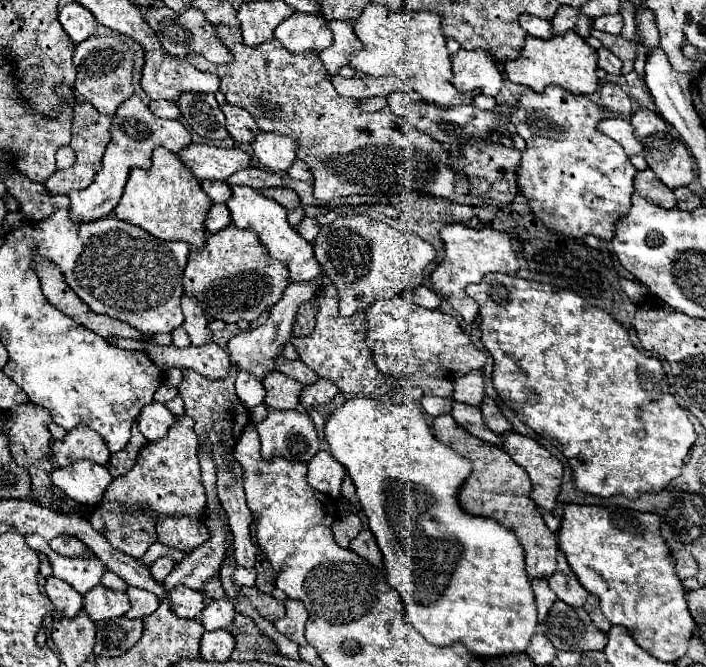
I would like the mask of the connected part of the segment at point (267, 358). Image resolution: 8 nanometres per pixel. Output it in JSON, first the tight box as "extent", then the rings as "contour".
{"extent":[228,279,322,381],"contour":[[[322,279],[320,283],[290,283],[282,295],[282,299],[272,307],[268,321],[254,329],[254,331],[246,331],[246,333],[238,333],[236,337],[232,337],[228,341],[228,351],[230,351],[230,361],[238,365],[238,369],[244,369],[248,373],[254,373],[260,381],[272,373],[276,369],[276,359],[282,355],[282,349],[288,345],[290,337],[292,337],[292,323],[296,317],[296,311],[300,307],[300,303],[310,301],[316,297],[316,291],[320,291]]]}

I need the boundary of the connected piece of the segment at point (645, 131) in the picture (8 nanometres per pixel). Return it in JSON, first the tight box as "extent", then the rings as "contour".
{"extent":[630,109,668,141],"contour":[[[638,109],[638,111],[632,115],[630,121],[632,121],[632,125],[634,125],[634,135],[636,135],[636,139],[640,139],[640,141],[646,139],[646,137],[652,135],[652,133],[658,133],[658,131],[666,133],[666,131],[668,131],[666,121],[664,121],[660,115],[648,111],[648,109]]]}

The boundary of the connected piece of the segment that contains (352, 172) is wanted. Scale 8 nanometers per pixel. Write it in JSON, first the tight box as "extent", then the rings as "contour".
{"extent":[188,25,454,199],"contour":[[[218,25],[216,33],[232,51],[234,63],[214,65],[198,55],[188,57],[190,63],[200,71],[218,75],[226,101],[246,109],[262,131],[280,131],[300,139],[298,159],[306,161],[314,173],[316,199],[396,195],[396,185],[398,193],[424,191],[436,195],[442,181],[450,181],[450,175],[454,175],[448,151],[430,135],[406,125],[390,107],[366,113],[356,107],[356,99],[340,97],[316,53],[292,55],[278,39],[252,49],[242,43],[238,27]]]}

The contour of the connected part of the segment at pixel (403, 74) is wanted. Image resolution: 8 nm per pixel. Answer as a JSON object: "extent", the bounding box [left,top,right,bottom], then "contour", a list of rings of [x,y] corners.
{"extent":[348,3,458,107],"contour":[[[368,3],[360,17],[352,21],[356,37],[362,41],[362,49],[348,57],[350,65],[370,77],[394,75],[416,89],[416,93],[430,103],[450,107],[458,95],[450,83],[452,65],[446,49],[446,37],[440,27],[442,17],[434,11],[386,11],[380,3]]]}

